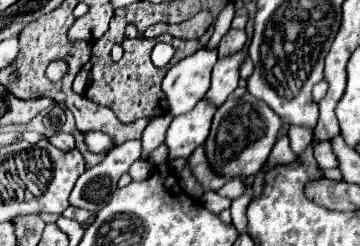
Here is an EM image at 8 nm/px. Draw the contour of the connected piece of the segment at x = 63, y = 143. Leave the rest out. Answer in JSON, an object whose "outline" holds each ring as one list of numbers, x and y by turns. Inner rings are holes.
{"outline":[[58,132,54,136,48,138,54,146,58,146,60,150,72,150,74,148,74,138,70,134,64,134,64,132]]}

